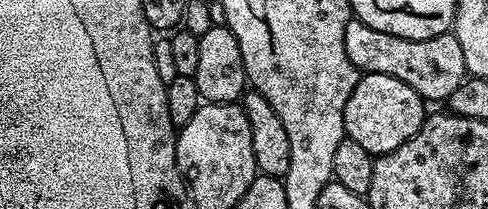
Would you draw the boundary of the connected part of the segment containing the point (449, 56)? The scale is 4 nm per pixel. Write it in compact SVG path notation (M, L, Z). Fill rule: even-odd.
M353 18L345 26L345 54L349 54L349 62L353 62L360 73L389 74L417 90L417 94L427 102L446 101L467 76L465 58L453 34L424 40L402 40L393 34L373 30L365 26L365 22Z

